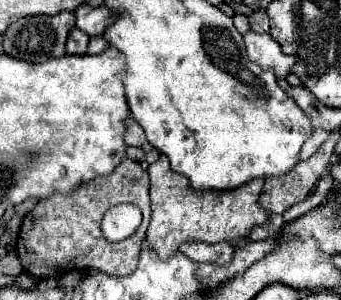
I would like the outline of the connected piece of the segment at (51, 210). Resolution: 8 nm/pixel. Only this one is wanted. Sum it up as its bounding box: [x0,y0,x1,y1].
[16,158,150,278]

